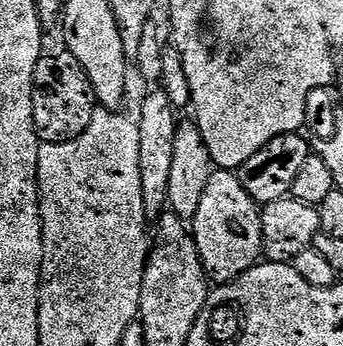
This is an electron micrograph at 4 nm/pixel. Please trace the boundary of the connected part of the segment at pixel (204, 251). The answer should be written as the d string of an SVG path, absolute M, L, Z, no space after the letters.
M213 171L210 182L206 182L206 194L202 194L202 202L190 224L204 271L208 273L213 285L219 286L237 280L243 272L261 263L264 235L260 213L261 209L250 198L235 171Z

